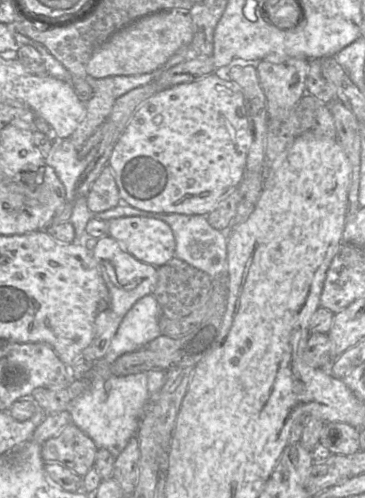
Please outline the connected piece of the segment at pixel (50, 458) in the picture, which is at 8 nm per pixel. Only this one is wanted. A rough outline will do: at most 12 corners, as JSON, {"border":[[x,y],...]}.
{"border":[[70,423],[42,445],[45,463],[83,478],[93,468],[93,440]]}

